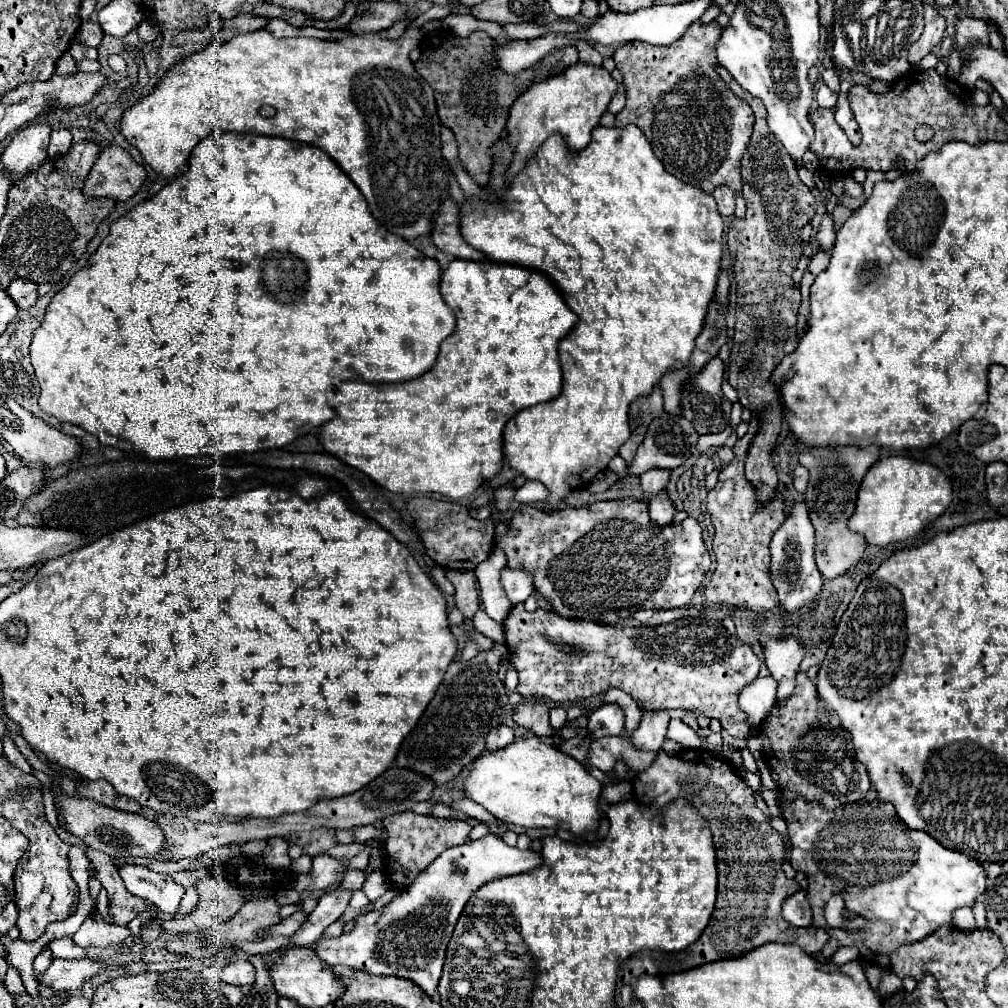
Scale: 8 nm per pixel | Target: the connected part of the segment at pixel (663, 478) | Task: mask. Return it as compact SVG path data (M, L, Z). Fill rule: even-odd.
M652 469L652 471L646 471L644 475L640 475L640 483L642 483L642 489L648 499L652 499L660 493L666 493L668 481L670 481L670 469Z

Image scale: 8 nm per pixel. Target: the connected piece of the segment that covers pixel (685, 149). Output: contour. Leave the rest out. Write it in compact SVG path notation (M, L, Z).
M700 21L688 27L686 35L682 35L676 43L668 47L652 47L648 43L626 43L614 51L614 61L618 71L624 77L628 87L626 107L616 115L616 127L626 127L634 123L650 141L656 157L662 161L668 173L682 179L688 185L700 187L704 193L712 195L716 187L726 185L736 195L742 193L742 177L740 177L740 159L746 151L748 139L752 135L754 115L746 101L738 99L722 77L716 73L716 41L722 33L722 27L712 21L702 25Z

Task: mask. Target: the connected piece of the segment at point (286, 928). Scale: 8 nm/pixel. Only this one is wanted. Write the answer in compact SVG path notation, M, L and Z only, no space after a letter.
M298 911L294 915L290 915L288 919L282 919L278 925L272 925L268 929L268 935L284 935L284 937L290 937L290 935L294 935L300 929L300 925L304 921L306 921L306 913L304 911Z

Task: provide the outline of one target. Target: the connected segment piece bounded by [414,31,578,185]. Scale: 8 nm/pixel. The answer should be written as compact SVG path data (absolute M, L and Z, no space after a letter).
M434 31L422 39L420 49L422 57L414 63L414 67L436 91L436 107L440 121L454 133L460 161L478 185L488 183L492 165L492 143L504 133L508 113L516 97L524 93L532 81L544 79L546 75L558 75L578 61L576 47L564 47L560 51L548 53L538 65L522 73L508 75L496 65L496 43L484 31L474 31L468 37Z

